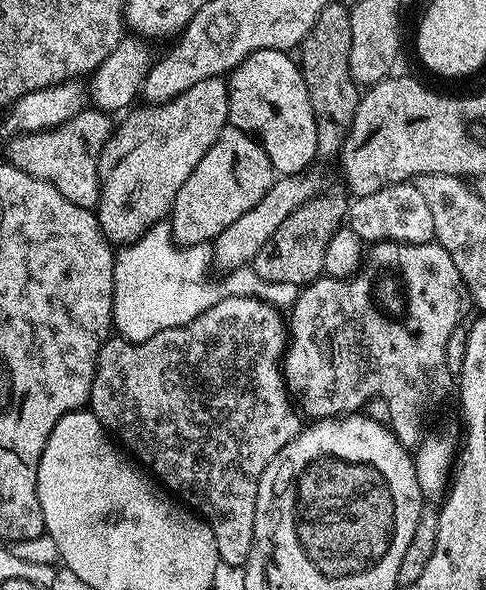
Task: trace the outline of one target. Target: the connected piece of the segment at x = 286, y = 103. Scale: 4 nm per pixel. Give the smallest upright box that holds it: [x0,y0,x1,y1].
[228,49,317,175]

